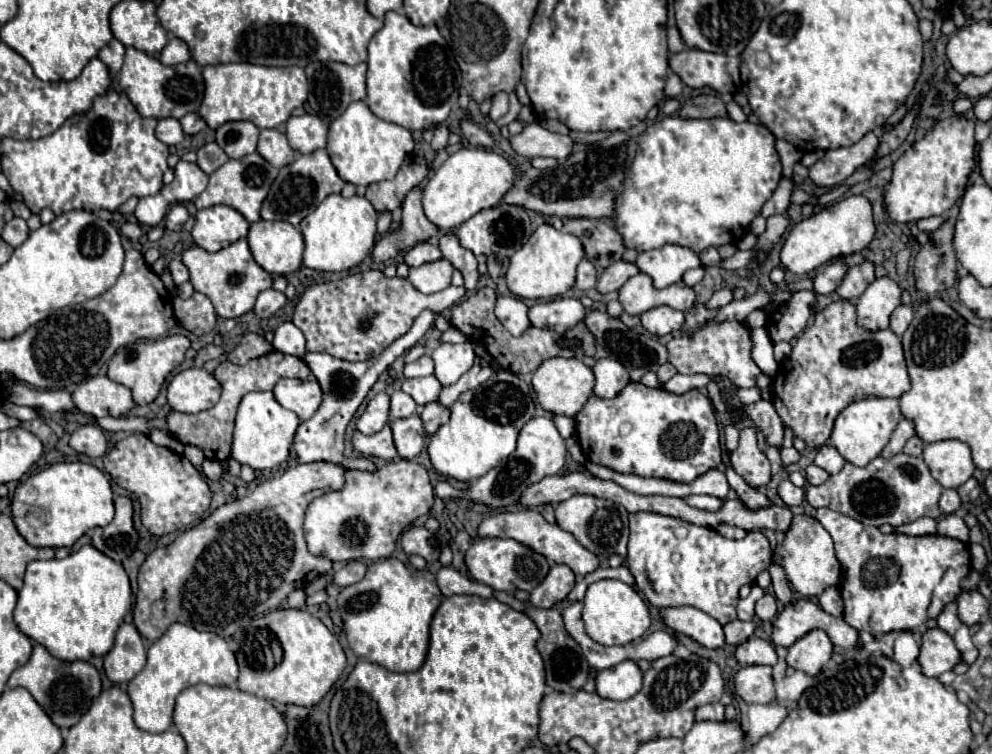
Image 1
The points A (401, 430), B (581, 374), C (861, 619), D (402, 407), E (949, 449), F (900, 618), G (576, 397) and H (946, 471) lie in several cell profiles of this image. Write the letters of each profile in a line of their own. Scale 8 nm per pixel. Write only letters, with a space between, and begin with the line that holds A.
A
B G
C F
D
E H

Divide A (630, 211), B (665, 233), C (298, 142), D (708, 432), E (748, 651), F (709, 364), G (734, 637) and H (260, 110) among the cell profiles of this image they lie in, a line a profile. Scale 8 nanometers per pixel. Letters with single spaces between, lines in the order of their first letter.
A B
C
D
E
F
G
H

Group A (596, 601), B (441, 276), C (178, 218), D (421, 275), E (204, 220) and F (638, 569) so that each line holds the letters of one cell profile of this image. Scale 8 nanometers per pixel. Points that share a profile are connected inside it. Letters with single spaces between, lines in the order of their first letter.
A
B D
C
E
F

